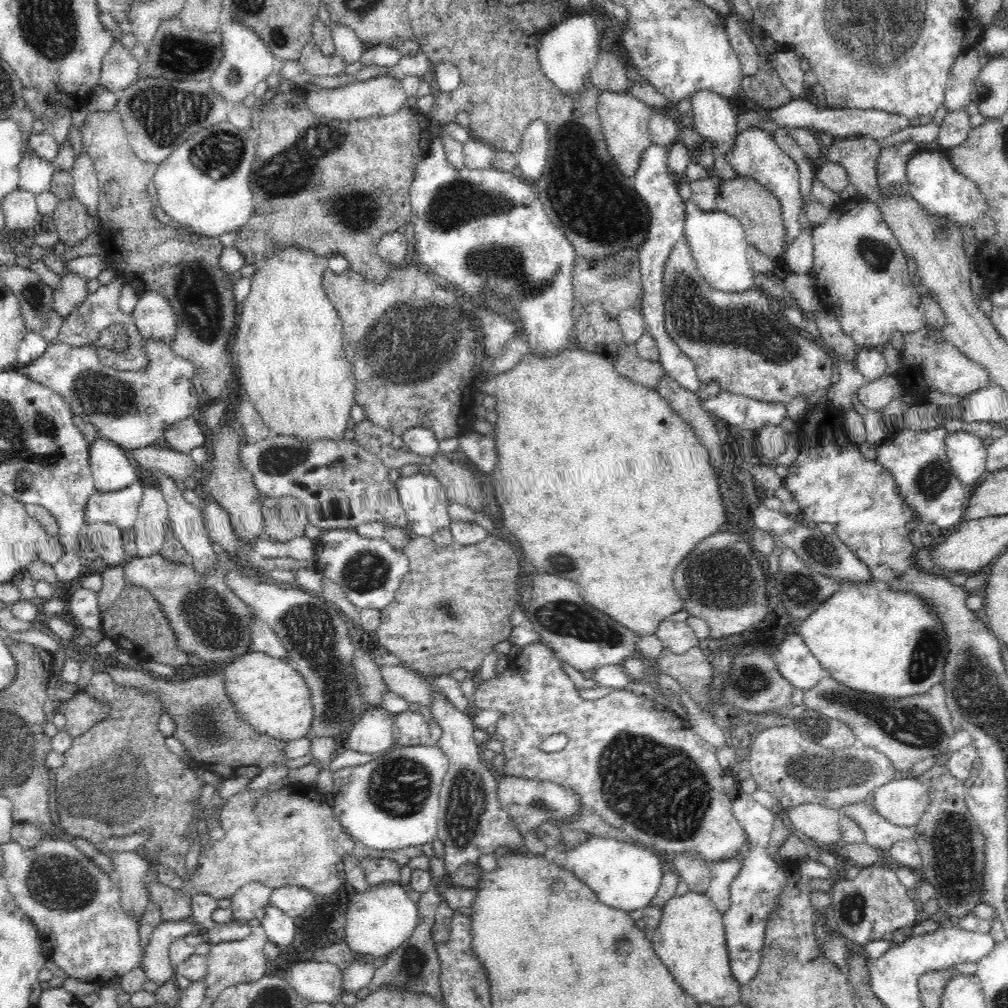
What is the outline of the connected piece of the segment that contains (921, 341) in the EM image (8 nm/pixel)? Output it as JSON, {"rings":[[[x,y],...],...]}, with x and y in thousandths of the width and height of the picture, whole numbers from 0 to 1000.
{"rings":[[[915,320],[910,327],[902,328],[897,333],[892,349],[894,365],[891,371],[887,372],[896,382],[898,390],[907,394],[911,400],[918,397],[918,394],[924,386],[938,391],[938,394],[946,392],[954,395],[975,387],[982,382],[983,375],[980,372],[980,368],[972,363],[971,360],[968,360],[966,356],[960,356],[959,353],[950,346],[947,340],[940,338],[938,334],[935,334],[935,327],[930,327],[922,320]]]}

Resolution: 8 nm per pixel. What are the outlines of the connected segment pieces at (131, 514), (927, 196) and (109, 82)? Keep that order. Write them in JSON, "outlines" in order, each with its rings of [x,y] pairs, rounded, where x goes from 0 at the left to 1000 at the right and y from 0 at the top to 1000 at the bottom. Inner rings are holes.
{"outlines":[[[[138,477],[114,489],[93,488],[87,496],[84,520],[104,518],[113,520],[120,526],[131,525],[137,512],[142,490],[143,482]]],[[[911,149],[903,156],[900,164],[901,190],[912,204],[916,204],[921,211],[928,211],[932,216],[950,220],[958,226],[968,222],[968,218],[978,212],[980,200],[978,194],[970,188],[970,184],[960,179],[960,176],[950,172],[942,162],[936,149]]],[[[114,41],[103,56],[99,84],[112,92],[127,87],[137,78],[139,63],[129,49],[124,48],[119,41]]]]}

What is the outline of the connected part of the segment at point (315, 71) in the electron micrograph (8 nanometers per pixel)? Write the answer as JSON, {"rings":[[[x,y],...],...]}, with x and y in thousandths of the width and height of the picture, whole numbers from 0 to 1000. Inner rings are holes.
{"rings":[[[311,42],[300,48],[298,58],[295,61],[309,78],[315,75],[322,77],[338,75],[344,65],[334,52],[331,52],[331,56],[322,56]]]}

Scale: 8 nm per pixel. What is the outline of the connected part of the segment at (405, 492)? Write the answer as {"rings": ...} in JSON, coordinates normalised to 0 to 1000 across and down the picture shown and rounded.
{"rings":[[[431,470],[398,472],[391,480],[403,507],[407,531],[427,534],[437,524],[446,525],[445,498],[439,480]]]}

